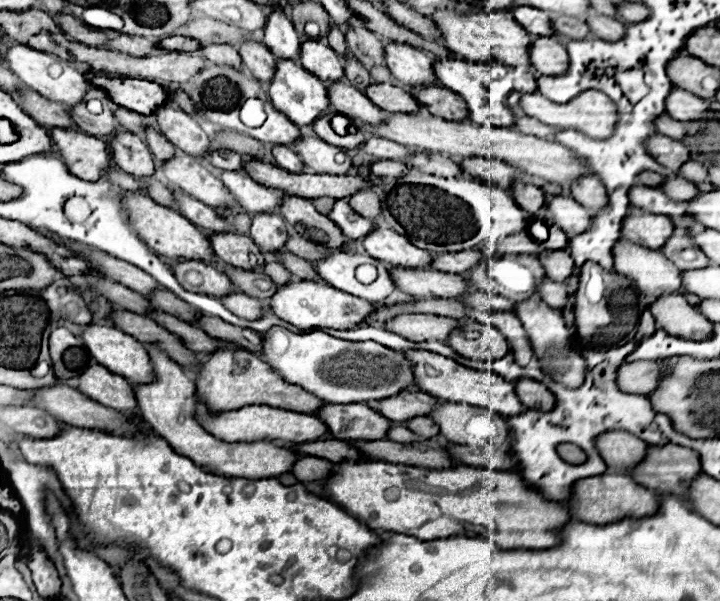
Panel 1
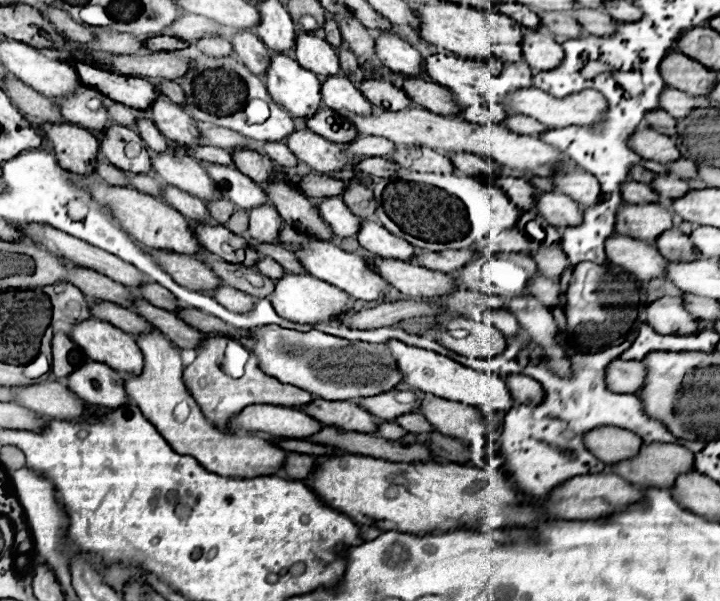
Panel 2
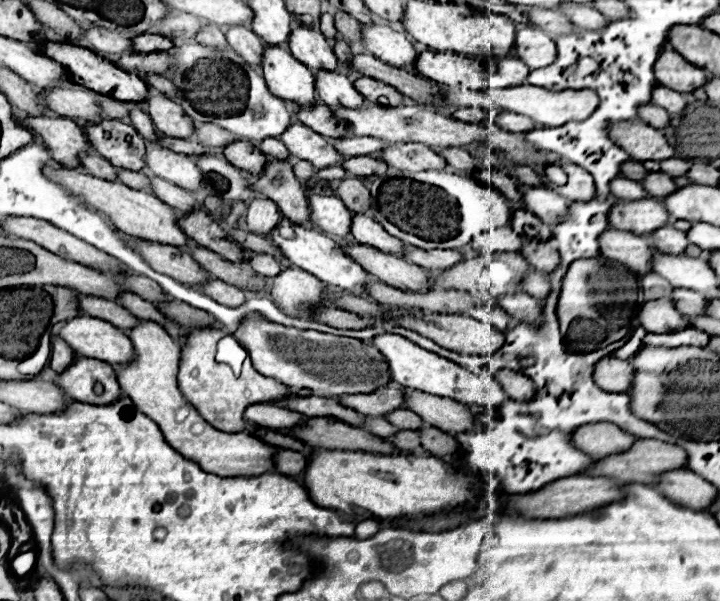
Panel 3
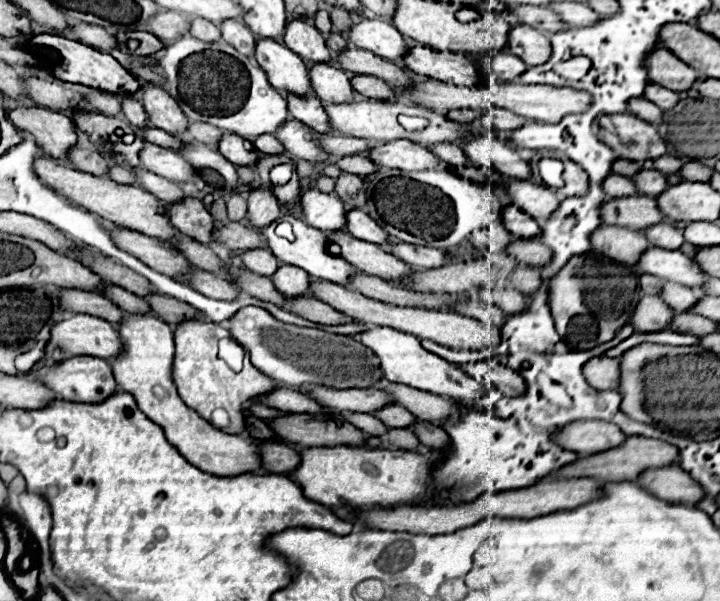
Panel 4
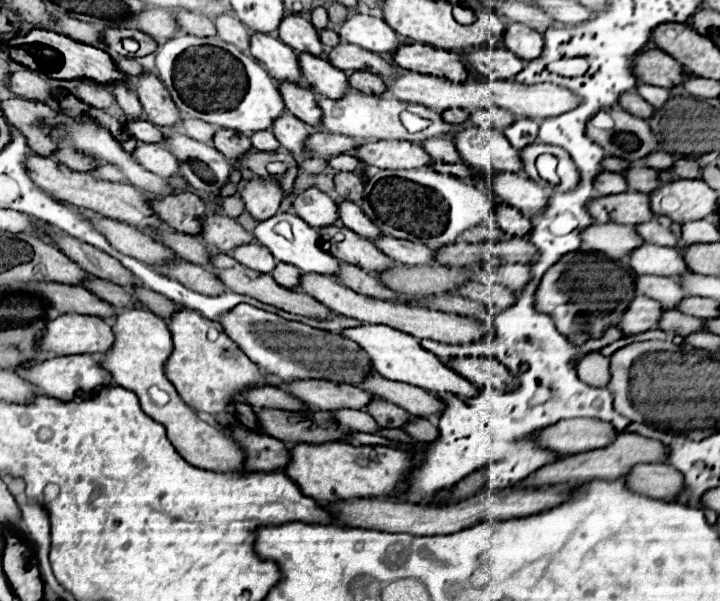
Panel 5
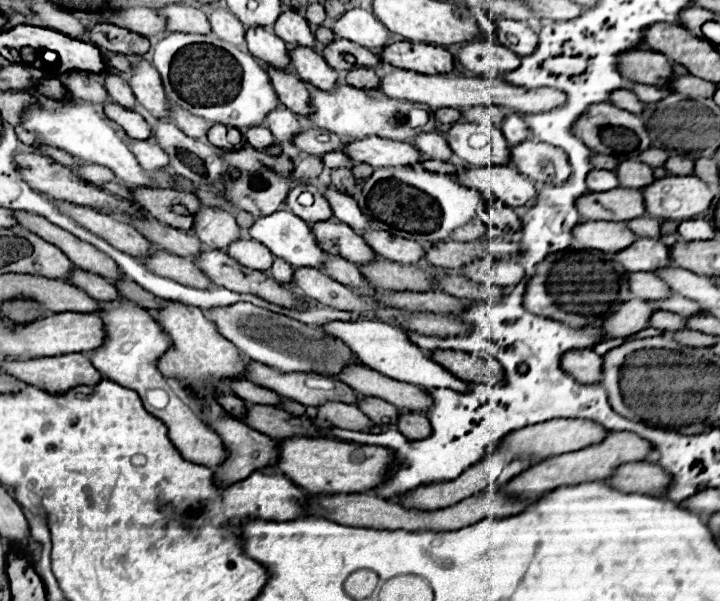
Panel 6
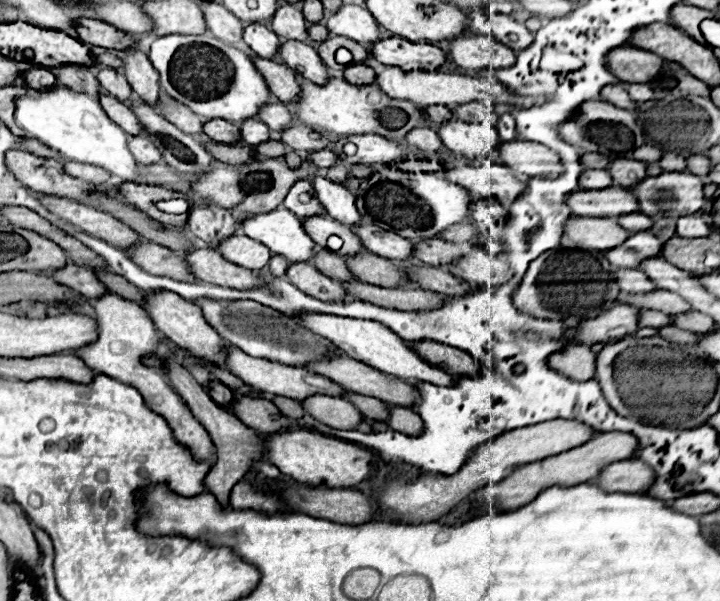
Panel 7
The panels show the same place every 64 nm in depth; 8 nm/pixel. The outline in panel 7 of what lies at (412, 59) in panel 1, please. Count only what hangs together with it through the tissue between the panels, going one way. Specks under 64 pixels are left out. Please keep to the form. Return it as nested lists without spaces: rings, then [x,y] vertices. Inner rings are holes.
[[[344,4],[340,10],[328,16],[326,28],[332,34],[346,36],[350,40],[370,44],[380,40],[378,32],[378,22],[374,22],[374,16],[356,4]]]

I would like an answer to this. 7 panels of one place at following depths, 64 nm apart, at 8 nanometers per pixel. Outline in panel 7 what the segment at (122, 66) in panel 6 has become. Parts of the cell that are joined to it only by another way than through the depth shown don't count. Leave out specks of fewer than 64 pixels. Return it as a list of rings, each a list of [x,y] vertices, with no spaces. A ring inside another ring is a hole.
[[[104,52],[104,54],[92,54],[92,56],[94,56],[94,60],[96,60],[98,64],[102,64],[102,66],[112,66],[112,68],[122,66],[120,58],[118,58],[118,56],[114,56],[112,52]]]

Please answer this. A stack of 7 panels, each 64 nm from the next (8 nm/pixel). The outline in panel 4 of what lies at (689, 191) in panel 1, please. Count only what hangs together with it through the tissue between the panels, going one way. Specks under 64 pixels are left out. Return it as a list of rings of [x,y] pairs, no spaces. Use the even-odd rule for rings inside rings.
[[[640,170],[636,176],[632,176],[632,182],[640,194],[646,196],[658,196],[666,188],[666,178],[658,170]]]

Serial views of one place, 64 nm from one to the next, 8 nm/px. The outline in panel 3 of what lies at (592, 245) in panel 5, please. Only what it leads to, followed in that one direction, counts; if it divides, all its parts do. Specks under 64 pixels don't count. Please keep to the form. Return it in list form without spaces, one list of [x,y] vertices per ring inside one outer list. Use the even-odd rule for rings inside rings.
[[[608,228],[598,238],[600,254],[624,264],[632,272],[640,272],[640,276],[650,272],[650,254],[654,254],[654,246],[650,242],[650,236],[632,234],[626,230]]]

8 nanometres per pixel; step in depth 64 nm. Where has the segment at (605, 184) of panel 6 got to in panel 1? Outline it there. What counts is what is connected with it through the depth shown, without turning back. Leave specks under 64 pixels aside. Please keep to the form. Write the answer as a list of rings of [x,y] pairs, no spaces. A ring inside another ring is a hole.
[[[632,186],[628,192],[630,204],[636,208],[652,210],[658,214],[670,214],[672,218],[682,216],[682,206],[674,200],[670,200],[660,188],[648,188],[648,186]]]

